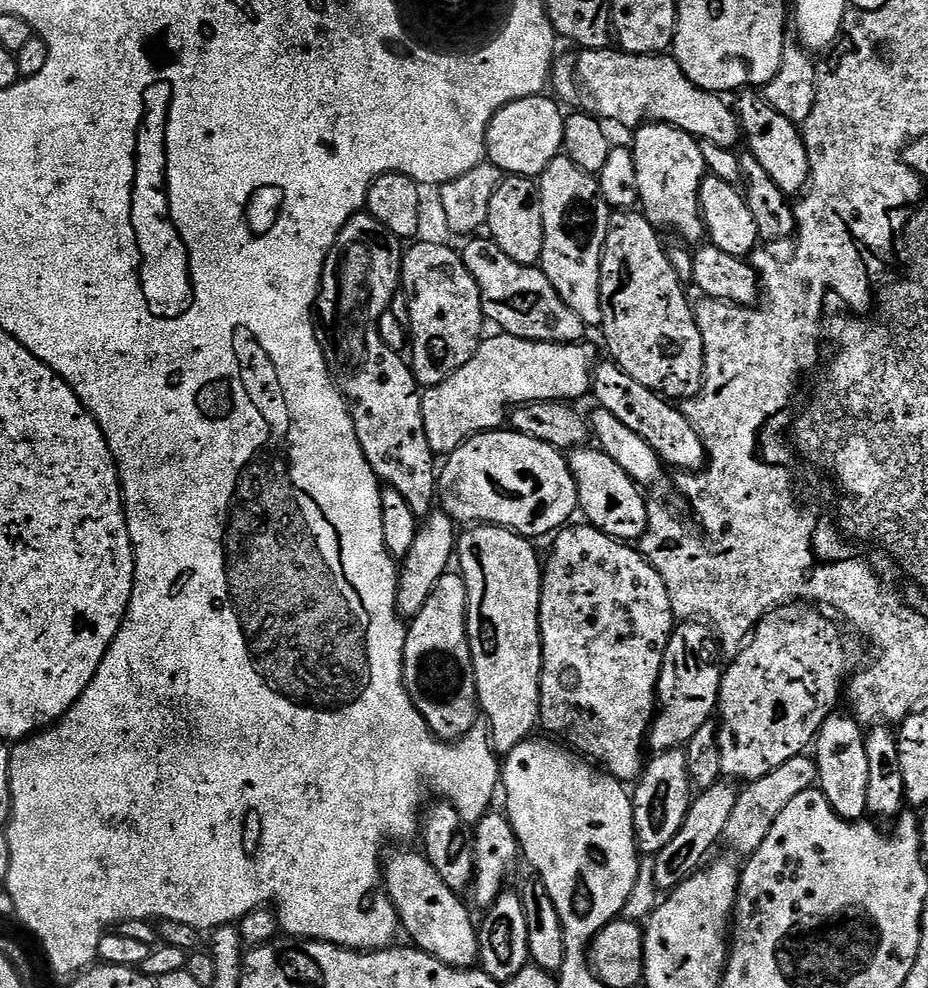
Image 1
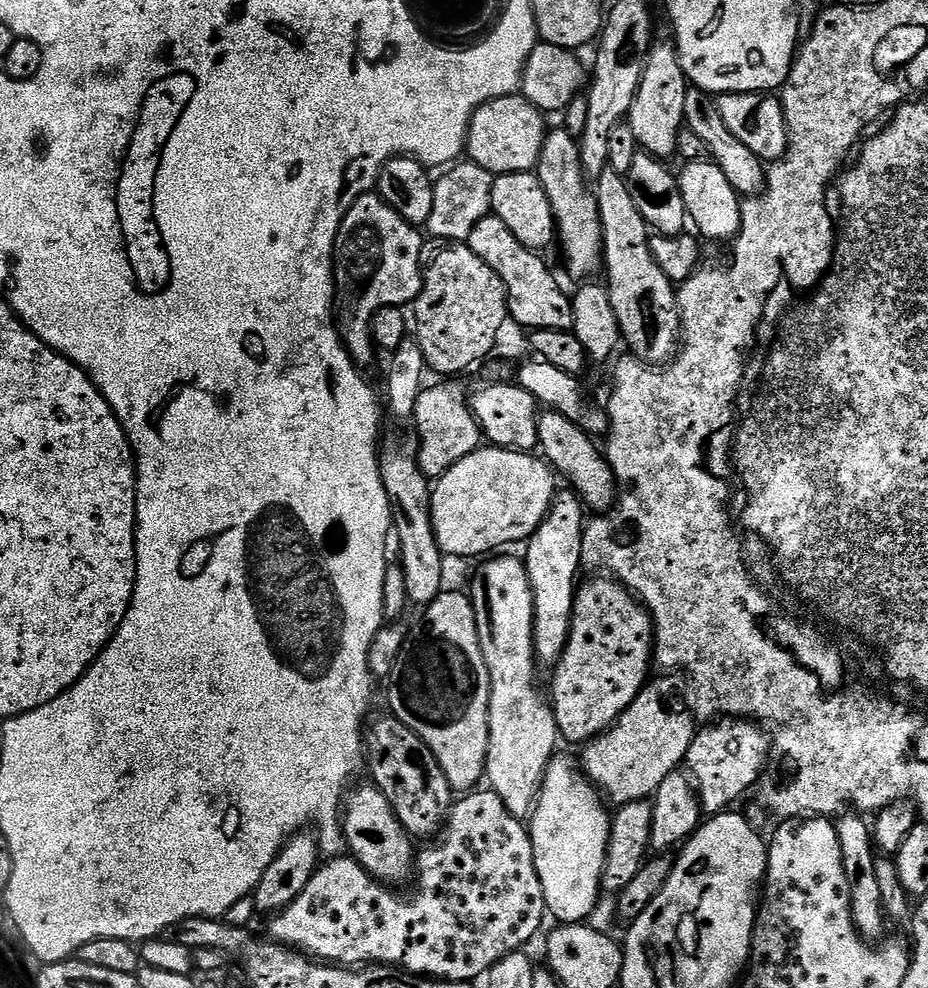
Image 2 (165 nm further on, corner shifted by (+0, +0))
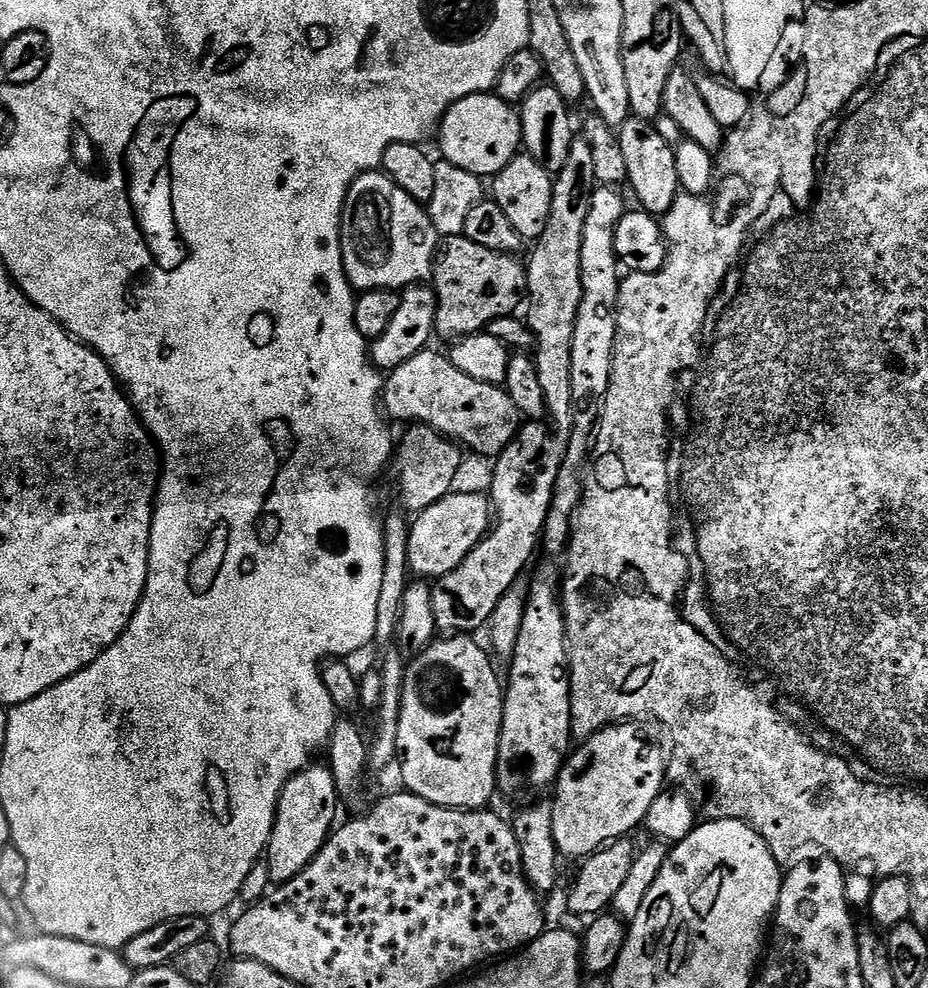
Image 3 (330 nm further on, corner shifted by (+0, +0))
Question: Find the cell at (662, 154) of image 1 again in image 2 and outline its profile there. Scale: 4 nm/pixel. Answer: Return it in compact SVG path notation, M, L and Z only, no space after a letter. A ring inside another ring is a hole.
M653 43L648 51L648 62L638 86L638 94L628 111L626 123L634 130L637 145L645 153L657 158L676 156L678 134L685 127L684 111L686 110L686 94L690 83L679 62L679 54L671 43Z

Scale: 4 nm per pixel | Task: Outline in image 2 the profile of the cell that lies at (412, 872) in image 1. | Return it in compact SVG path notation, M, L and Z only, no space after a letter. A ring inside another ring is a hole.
M365 782L361 788L353 787L347 793L346 803L342 808L342 827L347 851L352 859L361 864L368 873L381 884L400 886L413 879L414 848L413 837L402 826L402 822L394 814L390 802L386 802L386 794L371 782Z

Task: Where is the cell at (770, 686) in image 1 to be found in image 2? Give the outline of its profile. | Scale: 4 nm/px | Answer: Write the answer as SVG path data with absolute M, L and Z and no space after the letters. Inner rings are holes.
M724 718L716 723L720 724L697 731L686 757L687 771L700 794L700 806L708 814L729 811L743 792L755 786L768 764L768 736L759 723L748 718Z

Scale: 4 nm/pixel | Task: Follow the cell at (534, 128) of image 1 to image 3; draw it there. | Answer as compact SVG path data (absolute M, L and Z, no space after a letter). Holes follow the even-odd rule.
M479 92L462 98L440 120L439 155L456 167L481 178L494 178L521 151L524 135L520 113L495 94Z

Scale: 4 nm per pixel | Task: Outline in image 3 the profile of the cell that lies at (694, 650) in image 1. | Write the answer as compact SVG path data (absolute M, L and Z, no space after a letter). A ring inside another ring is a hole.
M613 722L608 727L595 732L573 751L554 785L551 799L554 834L557 851L564 857L587 858L613 840L625 839L636 827L648 819L648 811L661 792L665 791L664 775L668 772L668 760L664 752L652 740L644 740L644 732L636 722Z

